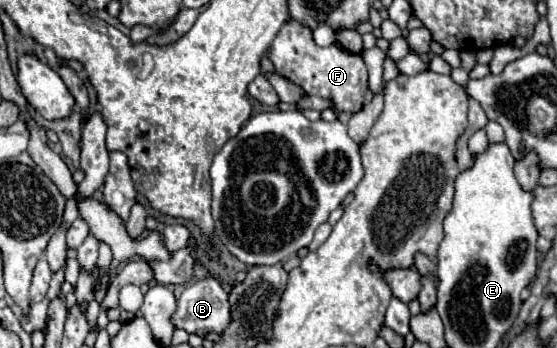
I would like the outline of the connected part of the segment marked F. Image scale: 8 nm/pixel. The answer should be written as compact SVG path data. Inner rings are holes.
M287 22L269 48L269 58L275 64L277 72L287 80L301 86L307 94L317 94L323 98L331 98L335 108L341 112L357 112L363 106L363 96L367 92L367 68L359 54L345 52L337 46L321 48L315 44L309 28Z

